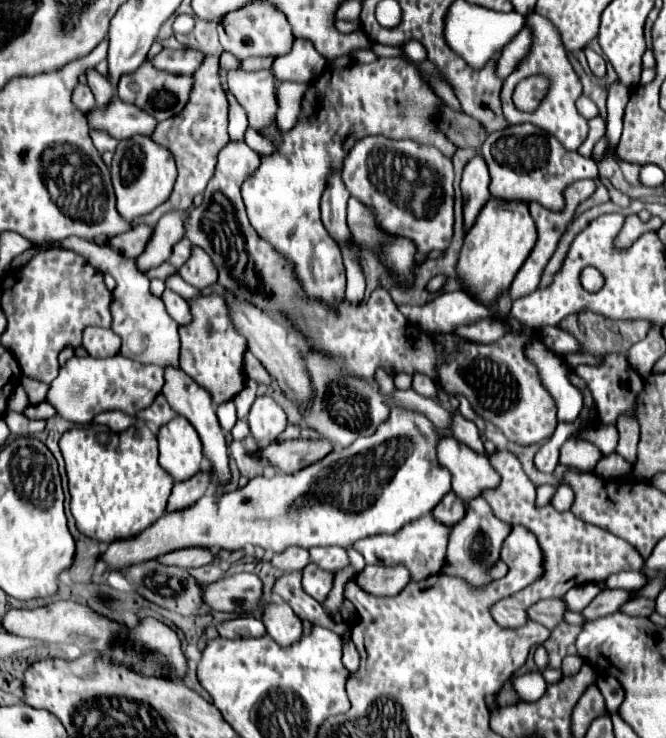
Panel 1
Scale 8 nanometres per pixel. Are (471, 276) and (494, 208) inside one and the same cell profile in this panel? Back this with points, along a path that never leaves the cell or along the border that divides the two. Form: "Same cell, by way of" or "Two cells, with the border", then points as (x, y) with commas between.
Same cell, by way of (485, 250)

